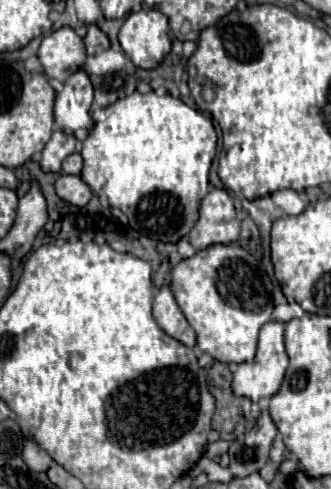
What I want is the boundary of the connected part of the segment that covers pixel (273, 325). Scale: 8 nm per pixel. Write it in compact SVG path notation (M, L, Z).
M270 321L260 329L258 353L254 361L238 365L232 379L232 391L236 393L236 397L246 397L252 403L258 403L260 399L270 399L278 393L286 369L288 369L288 355L284 351L284 325L278 321Z

